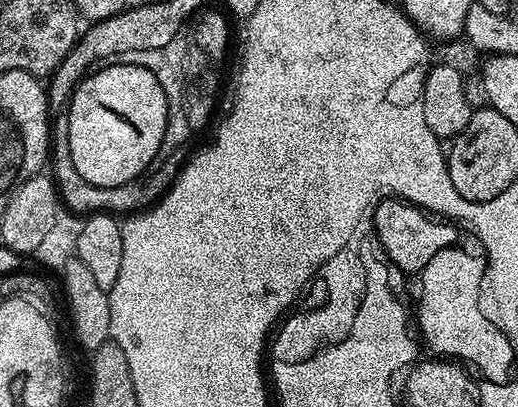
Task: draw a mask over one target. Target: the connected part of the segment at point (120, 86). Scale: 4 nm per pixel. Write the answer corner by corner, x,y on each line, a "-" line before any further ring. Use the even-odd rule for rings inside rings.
109,63
96,71
90,72
81,84
73,90
73,100
68,102
67,112
69,115
69,142
71,143
71,159
75,163
75,171
87,179
88,183
98,185
101,188
111,189
127,184
129,180
135,180
162,152
161,144
165,138
165,128
169,122
169,101
165,97
163,87
159,79
149,68
143,66
125,66
122,63

